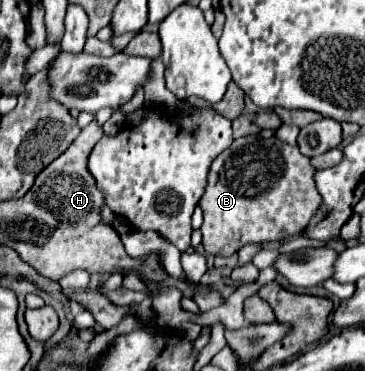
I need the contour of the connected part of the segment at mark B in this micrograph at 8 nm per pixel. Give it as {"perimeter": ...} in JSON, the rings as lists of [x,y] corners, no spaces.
{"perimeter":[[[246,136],[234,140],[234,144],[228,150],[224,150],[210,166],[206,194],[200,200],[200,206],[204,210],[204,224],[202,224],[204,250],[212,256],[232,256],[248,242],[286,240],[302,232],[322,206],[322,196],[316,188],[314,174],[316,168],[310,164],[310,158],[300,154],[298,146],[284,144],[278,138],[264,140]]]}

